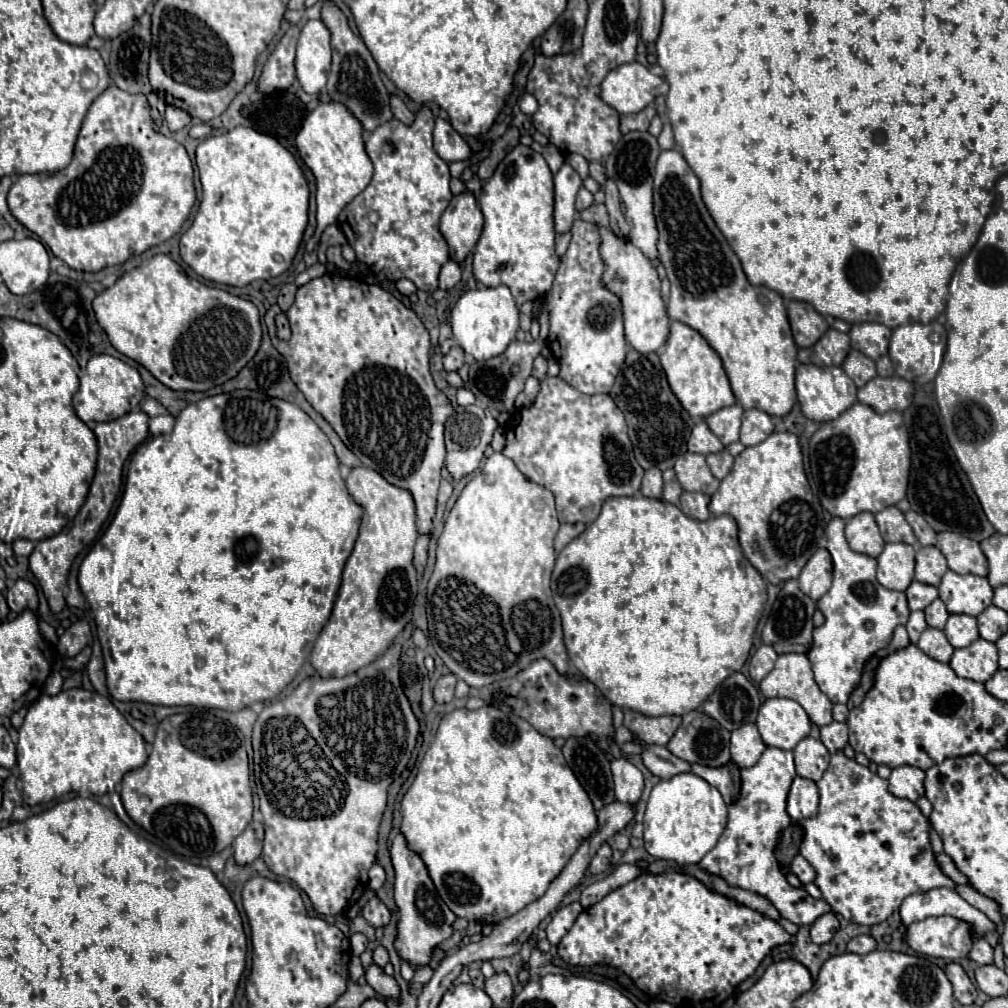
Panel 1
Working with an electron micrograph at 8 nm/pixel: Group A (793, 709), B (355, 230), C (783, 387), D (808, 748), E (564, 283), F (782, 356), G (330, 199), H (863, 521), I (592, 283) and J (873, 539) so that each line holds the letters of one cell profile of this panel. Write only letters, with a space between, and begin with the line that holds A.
A
B
C F
D
E I
G
H J

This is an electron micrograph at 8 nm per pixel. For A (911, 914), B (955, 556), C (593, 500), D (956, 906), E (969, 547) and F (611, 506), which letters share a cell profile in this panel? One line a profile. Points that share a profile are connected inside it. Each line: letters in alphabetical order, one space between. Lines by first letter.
A D
B E
C
F

